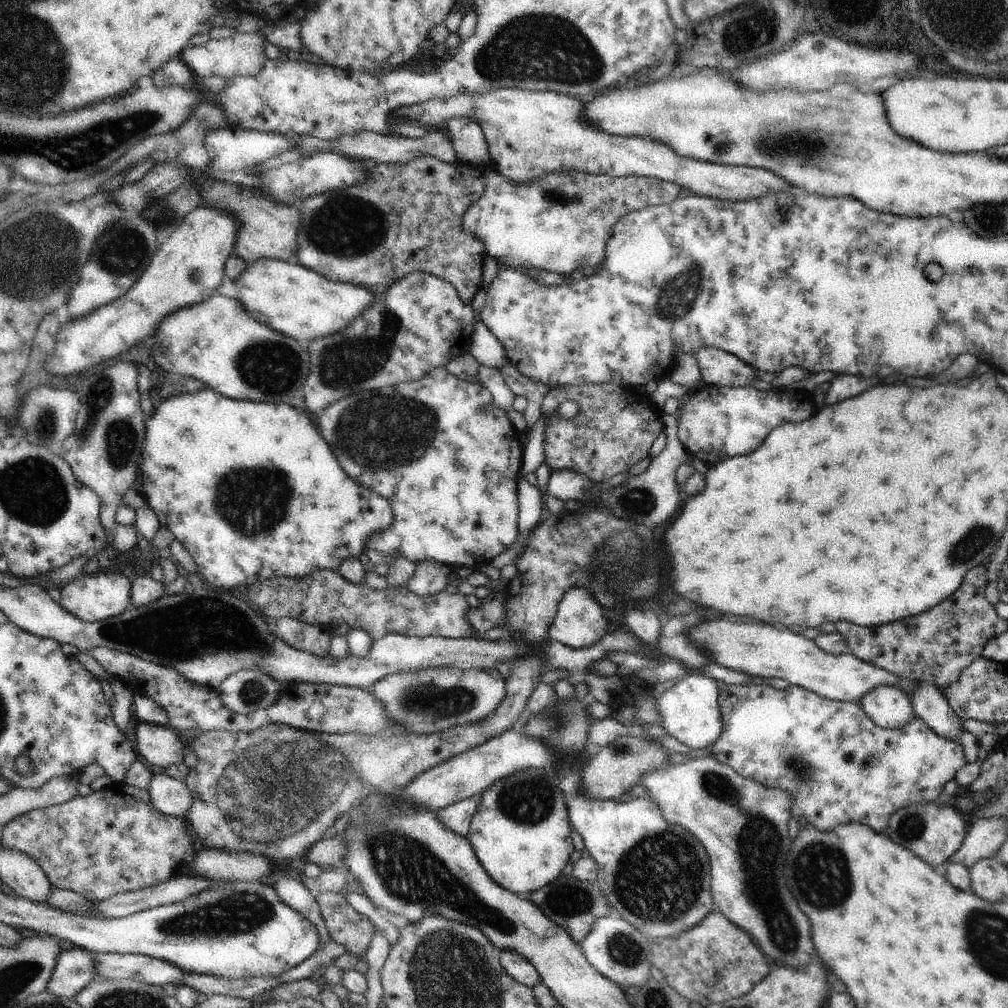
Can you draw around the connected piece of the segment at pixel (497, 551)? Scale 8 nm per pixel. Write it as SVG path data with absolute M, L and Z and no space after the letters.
M446 367L432 370L418 381L409 381L393 386L383 387L381 390L362 391L351 395L344 400L332 404L329 408L320 412L318 416L318 428L326 442L330 442L330 448L336 454L338 465L354 479L356 483L366 486L373 492L386 498L393 507L395 520L392 525L382 533L377 533L365 547L365 554L370 561L380 570L393 566L395 559L401 555L404 559L416 564L426 561L435 561L448 567L466 567L474 570L485 568L493 561L506 553L520 535L519 530L519 505L517 498L518 473L523 464L524 447L520 441L520 434L509 422L509 414L500 408L493 407L492 394L480 383L473 384L470 381L462 381L460 378L447 372Z

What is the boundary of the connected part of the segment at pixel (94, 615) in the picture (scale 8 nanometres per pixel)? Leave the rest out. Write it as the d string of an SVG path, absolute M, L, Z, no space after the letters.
M96 573L92 576L82 574L75 581L61 586L61 598L58 604L82 621L94 623L118 617L129 609L133 584L126 576L118 574Z

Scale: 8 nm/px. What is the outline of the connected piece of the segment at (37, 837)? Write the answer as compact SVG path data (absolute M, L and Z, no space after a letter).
M113 781L104 789L69 802L38 808L13 818L2 830L1 846L5 850L26 854L45 871L55 888L69 889L92 903L100 903L119 893L154 887L174 876L193 859L192 838L184 817L174 817L156 810L146 790L123 781Z

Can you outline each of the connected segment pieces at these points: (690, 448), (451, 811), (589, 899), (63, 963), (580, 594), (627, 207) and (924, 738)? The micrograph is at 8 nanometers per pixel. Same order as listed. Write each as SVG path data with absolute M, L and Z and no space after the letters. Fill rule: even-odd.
M704 385L681 408L678 416L677 436L686 451L693 459L701 460L708 467L736 456L752 454L764 438L782 422L802 422L814 414L814 398L816 392L808 392L799 388L791 391L757 390L754 387L718 387Z
M474 794L462 801L450 804L437 812L437 816L446 827L457 834L469 836L469 827L478 811L483 794Z
M571 875L556 878L554 882L544 886L541 890L531 893L528 898L535 906L542 910L550 920L558 924L569 936L580 945L593 930L593 925L603 917L612 914L612 904L601 892L596 882L582 881Z
M75 945L72 950L62 951L51 980L47 985L47 990L58 997L70 999L80 993L86 986L89 986L93 980L98 978L97 966L95 965L94 951Z
M583 587L571 589L560 602L555 620L549 631L549 640L560 642L570 649L586 649L596 645L608 630L604 608Z
M493 167L486 168L485 176L485 192L466 212L462 229L475 235L484 244L486 256L494 258L500 268L536 268L563 276L569 276L571 272L582 272L584 266L596 268L601 264L613 226L620 218L652 205L670 205L685 194L683 187L677 183L637 175L612 177L576 170L568 173L550 172L534 182L522 185L506 180Z
M766 684L748 686L726 685L724 688L720 688L719 692L724 732L722 732L722 737L718 740L718 743L711 746L712 756L721 764L730 765L742 777L753 779L763 786L781 789L789 793L792 800L791 818L803 824L811 825L819 832L828 833L836 826L850 822L867 825L871 830L876 830L876 832L880 833L888 825L892 814L895 814L899 809L913 803L928 803L938 798L938 796L943 794L946 784L954 780L958 770L967 764L963 747L959 742L937 736L919 717L916 717L915 720L900 729L884 729L874 723L858 703L828 699L797 685L790 685L785 690L776 690L776 688ZM868 756L874 757L874 762L870 766L865 763Z

